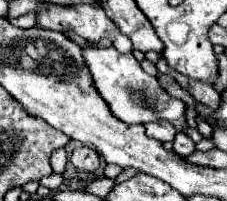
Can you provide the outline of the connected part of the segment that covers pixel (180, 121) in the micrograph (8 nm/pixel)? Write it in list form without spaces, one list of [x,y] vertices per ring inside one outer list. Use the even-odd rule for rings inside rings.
[[[88,43],[82,47],[84,63],[90,69],[92,85],[96,91],[100,91],[100,97],[108,103],[108,109],[114,117],[120,121],[132,125],[132,123],[150,123],[158,119],[170,121],[178,131],[186,127],[186,103],[182,99],[170,97],[158,83],[156,77],[150,77],[142,71],[140,63],[134,59],[132,53],[118,53],[114,47],[98,47],[96,43]],[[164,103],[164,109],[156,109],[156,105]]]

